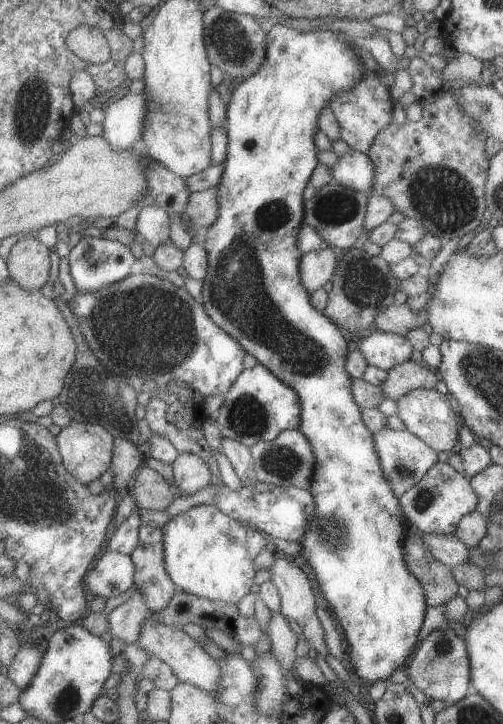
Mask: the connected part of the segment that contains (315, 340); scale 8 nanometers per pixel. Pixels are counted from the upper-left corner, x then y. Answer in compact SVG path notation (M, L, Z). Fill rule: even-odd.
M277 22L267 33L267 56L264 65L260 71L250 76L233 91L227 111L228 126L225 129L217 129L212 126L212 165L224 163L225 168L220 183L218 184L218 201L220 211L217 220L210 226L208 236L204 242L209 257L209 266L207 276L202 280L204 282L204 294L202 296L203 304L206 307L207 314L220 326L226 330L240 345L256 360L267 366L277 378L286 382L299 395L302 402L302 421L300 428L303 434L307 436L312 444L317 462L314 468L314 475L310 491L313 493L316 502L316 518L310 522L302 538L300 546L302 547L301 556L310 565L320 590L323 591L324 598L332 608L338 618L338 622L344 629L346 641L349 644L349 662L348 666L357 677L363 680L367 686L379 680L389 682L389 678L395 674L395 670L406 669L411 657L415 653L413 648L419 642L419 632L425 622L425 612L427 612L427 595L422 582L409 570L406 563L405 539L409 534L409 520L402 509L402 502L396 495L394 488L387 476L384 474L374 434L367 428L363 420L363 408L358 405L352 393L352 382L346 364L349 354L349 344L343 338L342 330L325 313L317 310L311 302L311 292L303 284L301 278L302 252L298 247L298 234L302 224L305 223L306 200L304 190L310 185L309 180L313 176L313 170L317 168L318 143L316 142L316 132L319 129L318 120L322 110L329 105L337 93L349 90L362 79L363 64L359 64L359 58L355 54L355 49L349 43L342 41L338 37L339 32L303 32L291 28L288 23Z

